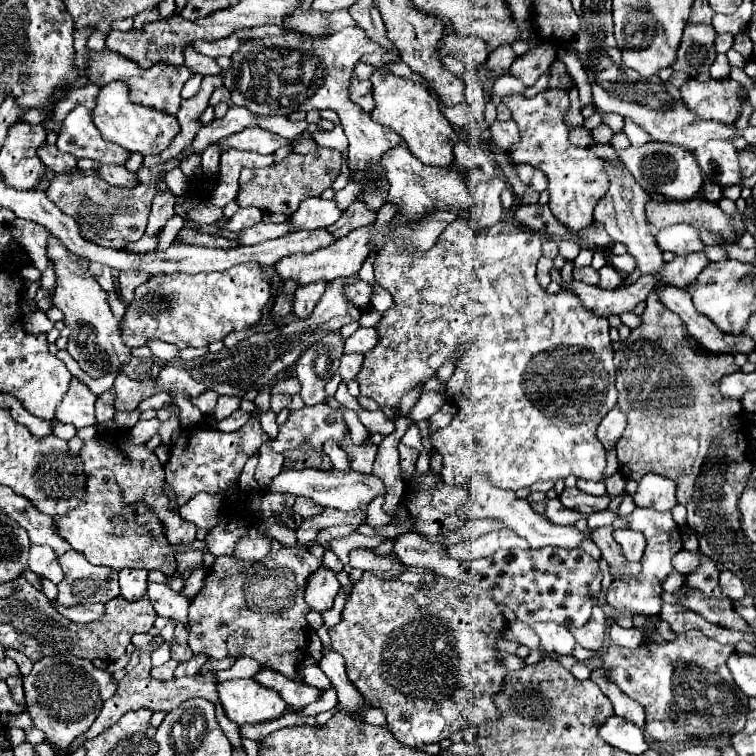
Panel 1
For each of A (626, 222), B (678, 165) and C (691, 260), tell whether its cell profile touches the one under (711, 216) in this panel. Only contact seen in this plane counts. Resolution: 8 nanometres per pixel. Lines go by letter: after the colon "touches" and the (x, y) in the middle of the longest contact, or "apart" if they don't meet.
A: touches (644, 209)
B: touches (681, 201)
C: apart

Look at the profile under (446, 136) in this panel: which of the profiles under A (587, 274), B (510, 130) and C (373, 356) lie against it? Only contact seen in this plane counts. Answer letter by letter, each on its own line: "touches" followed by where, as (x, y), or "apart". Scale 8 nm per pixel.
A: apart
B: apart
C: touches (422, 161)

